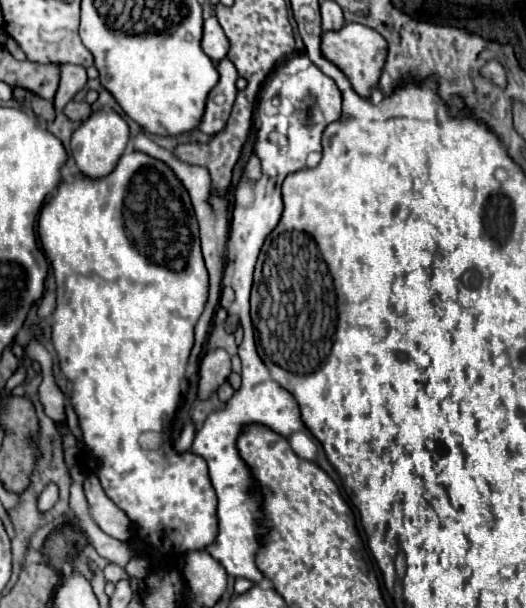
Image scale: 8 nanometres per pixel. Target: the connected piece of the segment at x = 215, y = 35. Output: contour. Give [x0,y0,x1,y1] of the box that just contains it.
[202,16,230,62]

